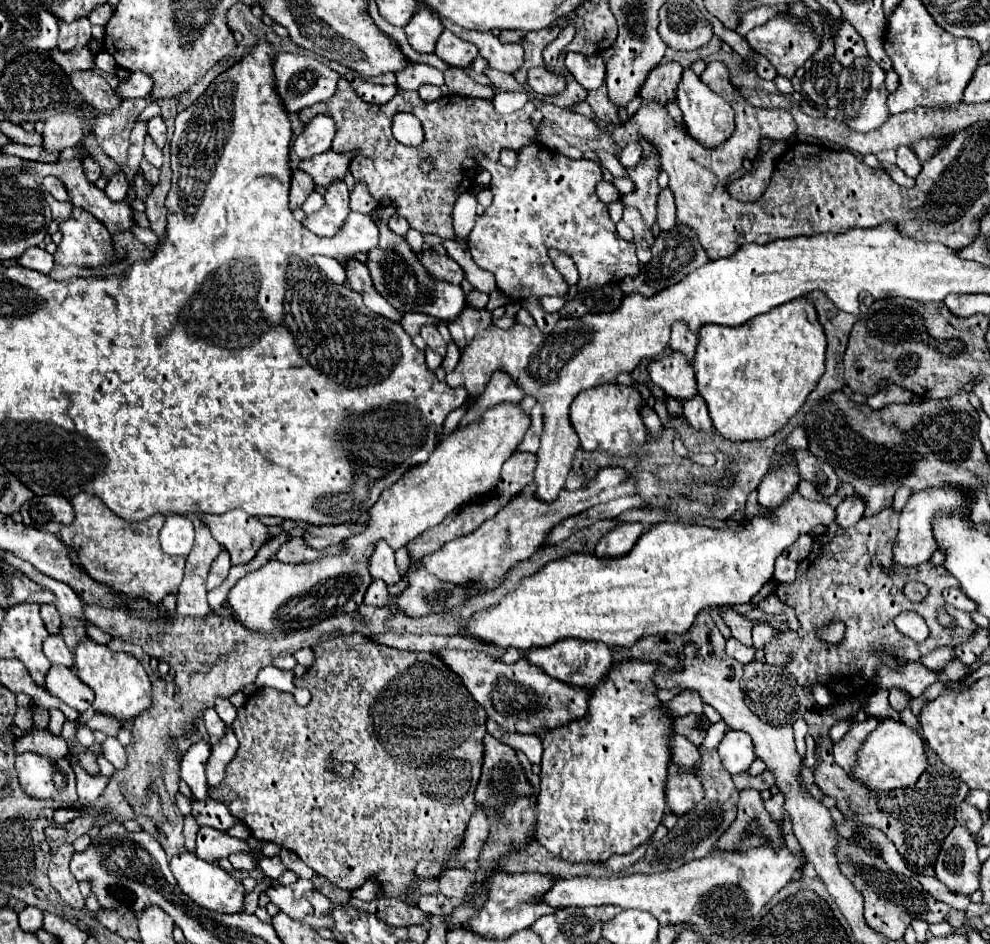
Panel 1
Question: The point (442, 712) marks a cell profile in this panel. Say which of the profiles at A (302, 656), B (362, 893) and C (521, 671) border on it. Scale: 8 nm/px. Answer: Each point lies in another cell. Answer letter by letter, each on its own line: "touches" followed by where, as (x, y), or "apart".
A: touches (314, 658)
B: touches (366, 880)
C: touches (463, 684)

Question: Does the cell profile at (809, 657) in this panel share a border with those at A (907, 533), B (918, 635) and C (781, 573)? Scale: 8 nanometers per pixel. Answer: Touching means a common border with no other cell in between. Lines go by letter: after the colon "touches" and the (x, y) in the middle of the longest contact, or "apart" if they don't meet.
A: touches (892, 548)
B: touches (907, 635)
C: touches (793, 579)

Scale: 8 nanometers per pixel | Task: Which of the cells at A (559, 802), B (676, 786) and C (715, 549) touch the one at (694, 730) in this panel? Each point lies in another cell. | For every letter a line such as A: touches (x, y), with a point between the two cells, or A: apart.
A: touches (671, 727)
B: apart
C: apart

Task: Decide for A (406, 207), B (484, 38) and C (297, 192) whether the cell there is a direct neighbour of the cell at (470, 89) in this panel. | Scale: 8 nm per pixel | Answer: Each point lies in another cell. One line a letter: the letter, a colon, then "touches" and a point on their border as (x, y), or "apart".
A: touches (470, 96)
B: apart
C: apart

